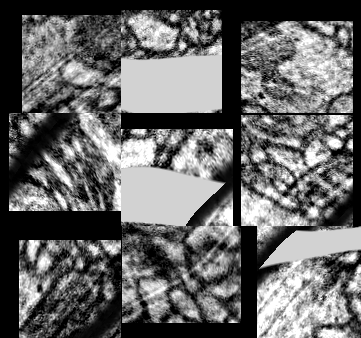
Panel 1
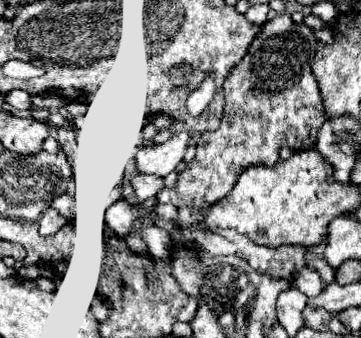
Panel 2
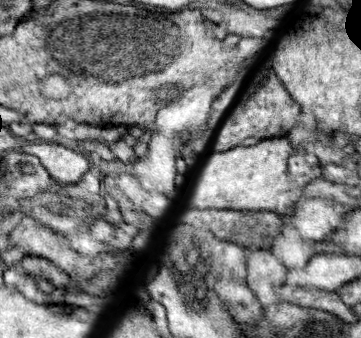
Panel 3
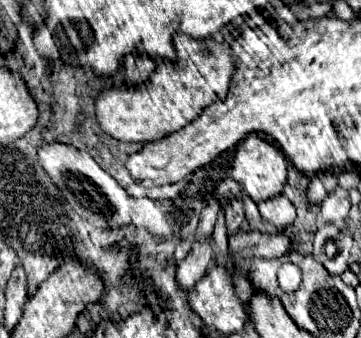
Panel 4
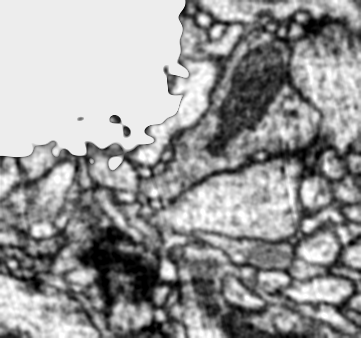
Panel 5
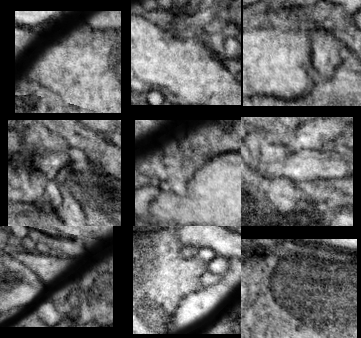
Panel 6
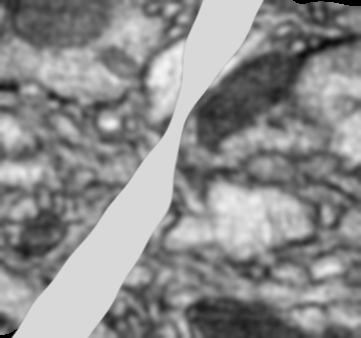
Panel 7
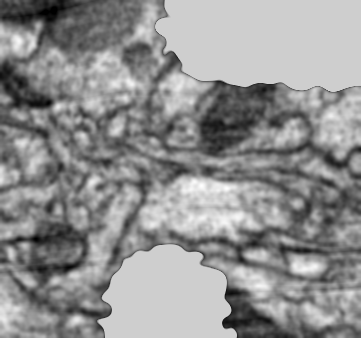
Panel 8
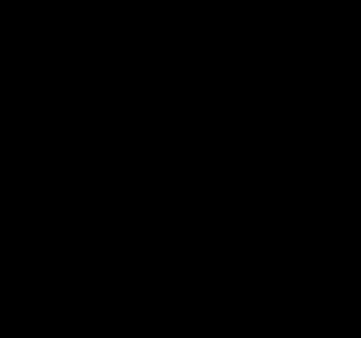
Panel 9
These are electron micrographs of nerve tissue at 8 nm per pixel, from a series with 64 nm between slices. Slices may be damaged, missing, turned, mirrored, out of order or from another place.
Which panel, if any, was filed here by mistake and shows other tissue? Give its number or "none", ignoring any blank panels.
4

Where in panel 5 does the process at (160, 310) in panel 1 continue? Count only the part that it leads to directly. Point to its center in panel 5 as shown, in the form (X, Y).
(269, 281)

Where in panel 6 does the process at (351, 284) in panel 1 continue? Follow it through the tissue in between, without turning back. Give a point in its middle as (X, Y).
(327, 15)

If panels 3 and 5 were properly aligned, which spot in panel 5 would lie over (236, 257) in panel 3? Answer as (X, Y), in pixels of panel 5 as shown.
(250, 275)

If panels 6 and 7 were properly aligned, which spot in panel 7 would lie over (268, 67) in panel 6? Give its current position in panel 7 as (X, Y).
(286, 218)

